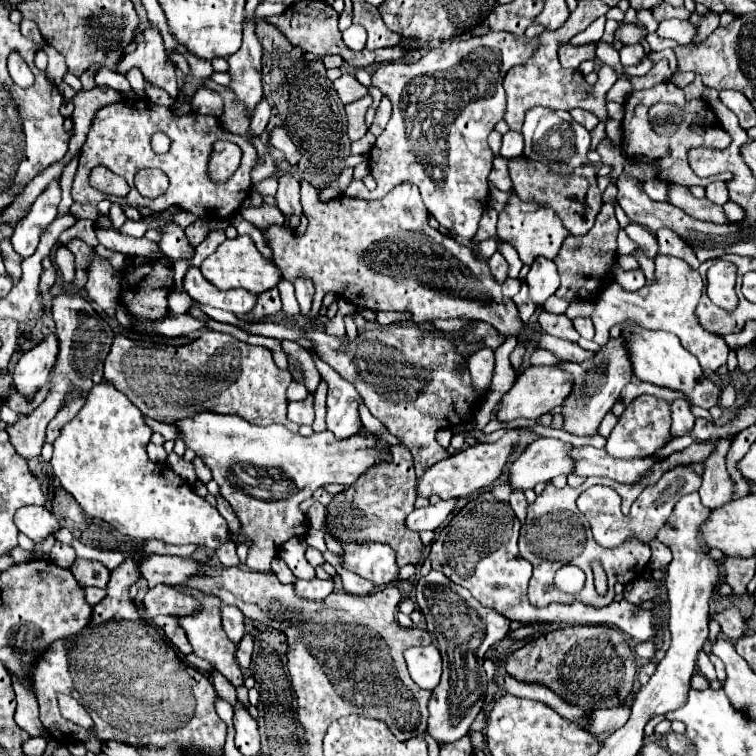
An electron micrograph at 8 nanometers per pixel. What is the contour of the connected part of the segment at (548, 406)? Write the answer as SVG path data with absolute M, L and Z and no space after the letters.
M527 367L517 377L517 383L503 395L501 399L501 411L497 413L499 421L513 421L519 417L527 419L539 419L541 415L557 409L563 405L563 401L571 395L571 389L575 385L575 379L561 367Z

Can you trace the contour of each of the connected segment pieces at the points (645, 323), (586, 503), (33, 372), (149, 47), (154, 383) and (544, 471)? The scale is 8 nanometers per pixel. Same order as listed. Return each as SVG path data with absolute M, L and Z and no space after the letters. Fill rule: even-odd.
M659 255L655 259L655 263L669 263L669 285L663 281L663 273L657 273L657 281L651 287L643 287L636 292L628 292L621 289L621 286L615 282L611 282L596 299L596 306L591 314L591 319L595 325L595 336L593 340L603 346L609 341L610 329L615 323L637 323L643 329L661 329L661 331L671 331L681 339L681 345L693 353L699 363L703 373L719 385L719 377L715 375L715 371L725 365L727 355L729 355L729 347L725 345L725 341L715 335L705 331L697 317L695 317L695 307L701 299L701 291L703 291L703 281L699 271L691 269L683 259L679 257L665 257Z
M675 467L671 471L667 471L655 485L647 485L647 489L643 489L643 493L635 499L635 503L631 505L631 513L623 515L621 507L619 507L619 495L611 489L611 487L603 487L603 485L595 485L589 487L587 491L583 491L577 499L577 507L579 511L589 519L593 537L599 545L605 547L613 547L613 545L621 545L627 537L635 535L641 541L649 543L655 533L665 525L665 521L669 519L675 503L693 491L699 491L701 487L701 477L695 475L693 471L689 471L687 467Z
M49 335L37 347L27 351L13 371L15 391L19 391L19 395L23 395L25 399L35 397L35 393L49 381L57 353L59 343L55 335Z
M149 27L141 33L141 39L133 53L127 53L121 63L119 71L127 73L131 67L141 69L147 83L167 91L169 97L179 97L179 87L175 79L175 67L169 63L169 57L165 53L161 35L155 27Z
M211 329L183 347L143 347L125 335L117 335L105 359L105 381L125 393L145 417L151 417L145 419L147 425L165 439L181 439L179 431L167 423L181 421L197 411L231 413L255 425L281 423L293 433L299 431L299 427L287 419L285 391L291 383L291 373L273 363L269 349Z
M537 439L511 463L511 487L525 491L537 483L549 483L557 475L573 473L571 449L571 443L559 439Z

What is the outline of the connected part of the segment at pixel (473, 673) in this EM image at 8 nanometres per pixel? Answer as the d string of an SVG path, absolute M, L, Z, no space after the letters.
M431 571L427 577L421 577L417 587L415 587L415 595L417 595L417 605L419 605L421 613L425 615L427 631L433 633L435 643L437 643L441 657L443 657L443 677L441 677L441 683L431 691L431 699L429 699L427 733L439 745L445 745L445 743L453 743L453 741L465 737L469 733L471 723L475 721L475 717L483 709L483 699L485 699L485 691L487 691L487 677L483 673L483 657L485 657L485 651L495 641L505 637L505 633L509 631L509 619L495 613L493 609L481 605L467 589L451 583L439 571Z

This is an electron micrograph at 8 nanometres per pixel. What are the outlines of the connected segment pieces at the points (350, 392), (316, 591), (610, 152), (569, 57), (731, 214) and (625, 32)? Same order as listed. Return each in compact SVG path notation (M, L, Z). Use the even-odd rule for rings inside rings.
M315 357L315 365L321 373L321 377L329 385L327 393L327 429L337 439L347 439L355 435L361 429L359 419L359 403L361 395L357 389L345 381L335 369L331 369L325 361Z
M297 579L295 583L295 591L301 595L301 597L307 597L307 599L325 599L327 595L333 593L333 581L331 579L309 579L309 581L303 581L303 579Z
M605 139L605 141L597 147L597 153L601 155L603 163L613 165L613 171L611 171L609 179L611 179L611 183L615 185L617 179L619 179L619 175L621 175L621 171L623 171L625 161L627 161L627 159L623 157L623 151L621 151L619 147L613 147L613 145L611 145L611 139Z
M589 43L589 45L581 45L581 47L561 45L561 47L557 49L559 63L561 63L563 67L577 69L583 61L587 61L587 59L595 59L595 47L597 47L597 43Z
M727 201L727 203L723 205L723 209L725 209L725 213L727 213L727 217L729 217L731 221L743 221L743 219L745 219L745 211L743 211L741 207L737 207L733 201Z
M635 23L623 25L623 27L619 27L619 29L615 31L615 37L621 39L623 43L627 43L627 45L629 45L629 43L639 43L645 35L647 35L647 31L645 31L643 27L635 25Z

